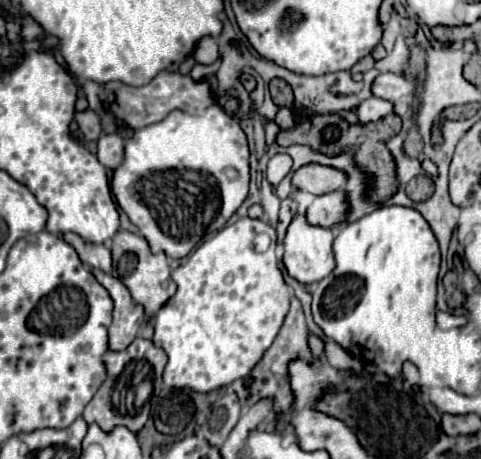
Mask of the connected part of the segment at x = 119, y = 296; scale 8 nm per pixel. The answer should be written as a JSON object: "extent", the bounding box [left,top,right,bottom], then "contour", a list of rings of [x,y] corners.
{"extent":[93,270,145,351],"contour":[[[93,270],[93,276],[107,288],[115,302],[113,324],[109,328],[109,348],[113,351],[125,350],[137,338],[139,328],[145,324],[143,306],[135,302],[131,306],[131,294],[119,278],[113,278],[111,274],[105,274],[101,270]]]}

